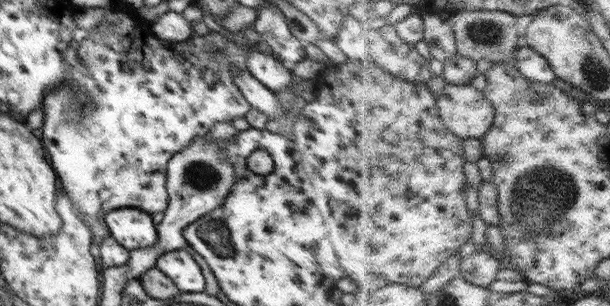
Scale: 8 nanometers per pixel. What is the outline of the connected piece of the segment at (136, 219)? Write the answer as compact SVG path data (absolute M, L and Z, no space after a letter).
M118 208L107 212L104 220L110 236L127 250L147 248L157 242L157 229L149 213L135 208Z

